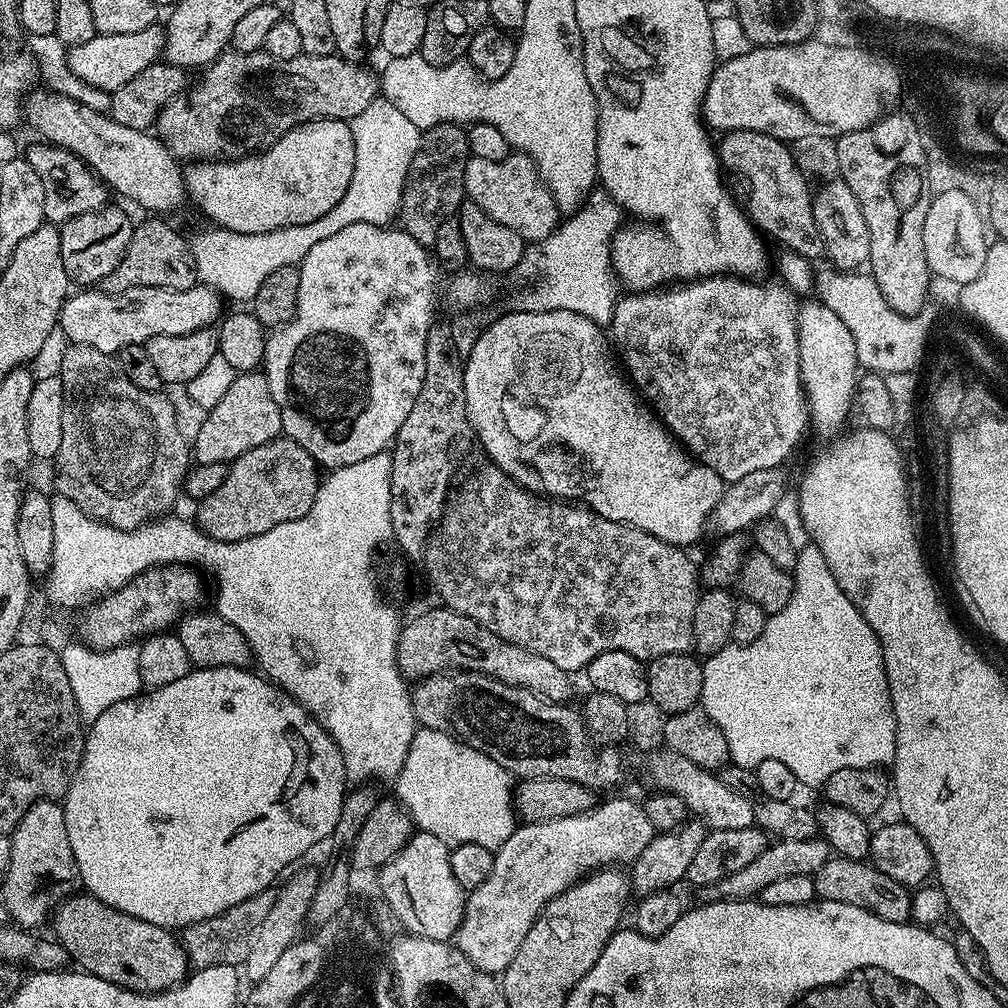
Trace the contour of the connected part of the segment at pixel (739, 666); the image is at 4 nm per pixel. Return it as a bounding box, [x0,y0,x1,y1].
[700,542,896,786]

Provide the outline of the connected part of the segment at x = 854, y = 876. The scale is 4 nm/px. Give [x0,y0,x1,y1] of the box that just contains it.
[812,855,913,923]

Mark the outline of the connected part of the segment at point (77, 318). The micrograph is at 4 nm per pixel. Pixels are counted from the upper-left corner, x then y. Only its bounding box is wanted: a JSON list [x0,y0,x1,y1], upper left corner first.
[58,286,222,354]

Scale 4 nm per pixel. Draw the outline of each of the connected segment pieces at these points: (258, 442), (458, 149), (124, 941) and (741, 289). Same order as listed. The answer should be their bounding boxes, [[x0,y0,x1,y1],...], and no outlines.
[[190,370,282,464],[398,124,470,248],[50,894,189,992],[610,274,810,482]]

